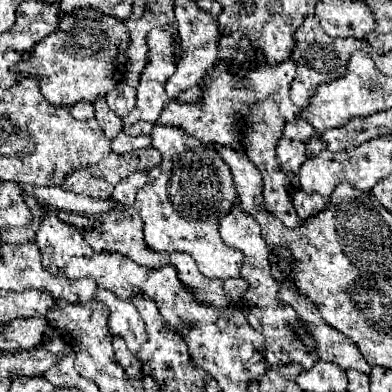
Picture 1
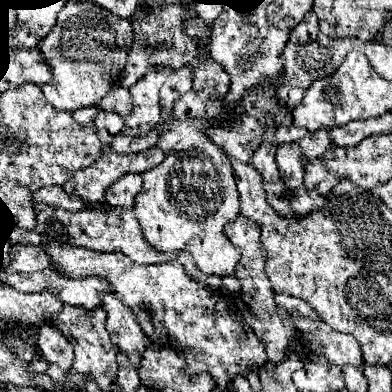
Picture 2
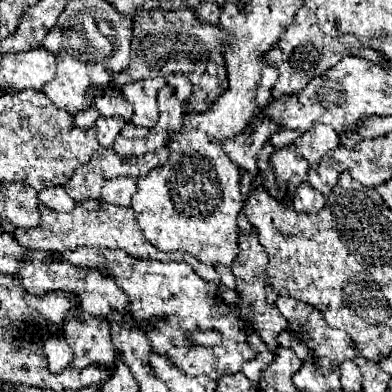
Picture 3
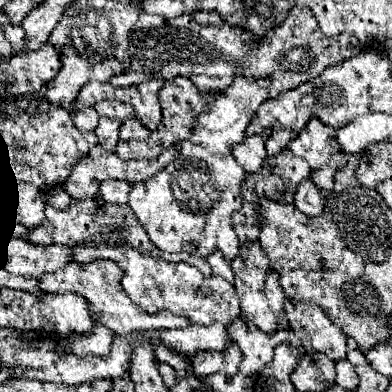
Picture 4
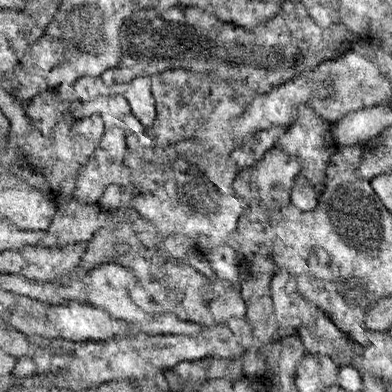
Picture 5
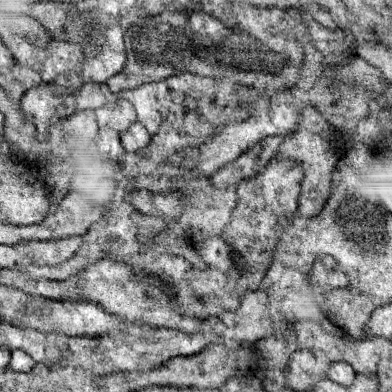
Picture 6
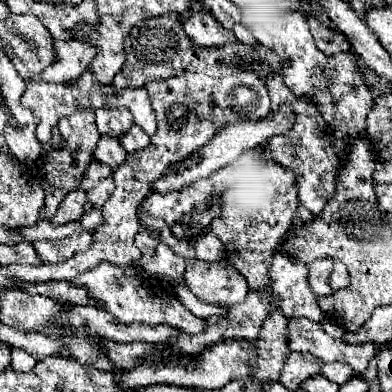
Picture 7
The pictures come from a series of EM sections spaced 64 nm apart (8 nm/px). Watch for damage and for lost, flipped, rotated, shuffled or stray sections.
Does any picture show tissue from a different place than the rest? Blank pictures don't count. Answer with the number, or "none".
none

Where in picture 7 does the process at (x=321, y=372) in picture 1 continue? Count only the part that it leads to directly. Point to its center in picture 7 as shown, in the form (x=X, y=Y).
(x=298, y=366)

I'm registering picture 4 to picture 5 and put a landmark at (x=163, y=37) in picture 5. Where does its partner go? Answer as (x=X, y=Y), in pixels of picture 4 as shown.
(x=169, y=42)

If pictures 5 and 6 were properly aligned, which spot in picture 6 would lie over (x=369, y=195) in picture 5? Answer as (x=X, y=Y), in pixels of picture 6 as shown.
(x=375, y=200)

